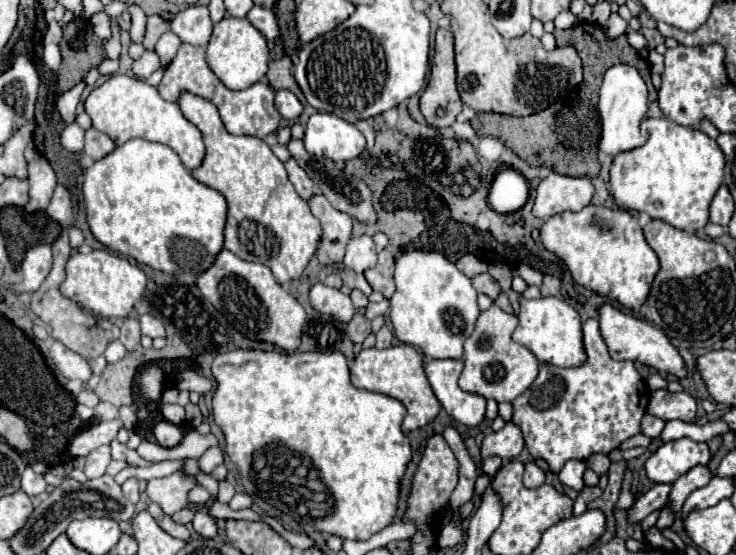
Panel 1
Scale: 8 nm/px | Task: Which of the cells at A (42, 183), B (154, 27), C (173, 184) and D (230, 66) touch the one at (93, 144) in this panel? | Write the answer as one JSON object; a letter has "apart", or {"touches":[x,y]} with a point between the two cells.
{"A":"apart","B":"apart","C":{"touches":[105,155]},"D":"apart"}

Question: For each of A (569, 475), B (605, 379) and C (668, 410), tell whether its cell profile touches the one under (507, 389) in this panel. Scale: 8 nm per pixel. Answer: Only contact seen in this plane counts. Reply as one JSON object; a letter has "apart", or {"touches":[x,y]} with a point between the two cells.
{"A":"apart","B":{"touches":[530,386]},"C":"apart"}

